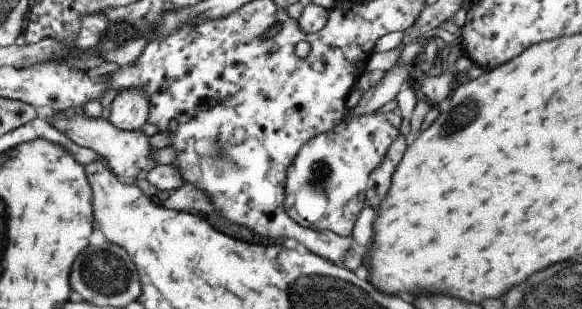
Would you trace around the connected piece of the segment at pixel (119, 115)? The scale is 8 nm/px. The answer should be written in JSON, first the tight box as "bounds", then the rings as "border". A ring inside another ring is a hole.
{"bounds":[109,88,151,130],"border":[[[143,88],[121,90],[111,103],[109,118],[124,130],[143,129],[149,122],[151,106],[149,94]]]}

